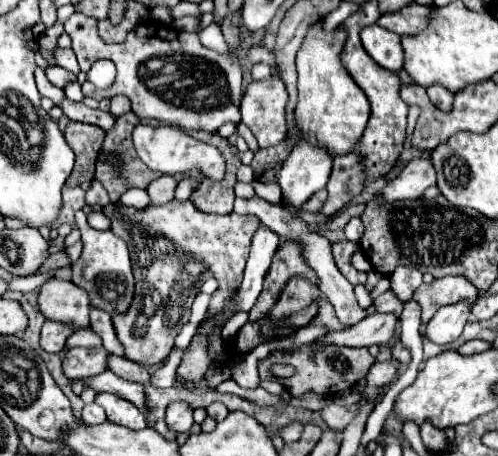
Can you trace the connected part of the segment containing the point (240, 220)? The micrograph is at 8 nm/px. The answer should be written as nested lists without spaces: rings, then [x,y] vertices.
[[[170,201],[166,205],[160,205],[160,207],[146,207],[146,209],[116,209],[114,203],[106,205],[104,207],[104,213],[110,215],[112,219],[112,231],[118,233],[126,243],[128,243],[128,249],[130,249],[130,259],[132,259],[132,273],[134,273],[134,297],[132,297],[132,303],[130,307],[124,311],[124,313],[112,313],[112,323],[114,323],[114,331],[116,331],[116,337],[120,339],[122,347],[124,347],[124,355],[144,367],[152,367],[152,365],[158,365],[172,349],[172,341],[176,339],[176,335],[180,333],[180,329],[184,327],[184,323],[188,321],[190,317],[190,305],[200,289],[200,283],[204,283],[208,277],[216,277],[220,287],[222,287],[222,297],[228,297],[228,285],[232,281],[242,281],[242,271],[244,271],[244,265],[246,265],[246,259],[248,259],[248,251],[250,251],[250,239],[252,239],[252,233],[256,231],[256,225],[260,225],[260,219],[256,215],[236,215],[236,213],[228,213],[228,215],[208,215],[208,213],[200,213],[192,201]]]

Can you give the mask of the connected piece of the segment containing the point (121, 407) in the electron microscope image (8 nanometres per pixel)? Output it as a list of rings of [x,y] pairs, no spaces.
[[[96,393],[96,403],[104,407],[108,419],[114,423],[120,423],[130,429],[144,429],[148,425],[146,417],[130,401],[120,399],[112,393]]]

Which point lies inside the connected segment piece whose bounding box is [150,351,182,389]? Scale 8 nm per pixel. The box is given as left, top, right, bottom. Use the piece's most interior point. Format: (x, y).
(161, 377)

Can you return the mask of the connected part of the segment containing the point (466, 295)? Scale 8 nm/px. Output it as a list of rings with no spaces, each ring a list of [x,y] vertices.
[[[442,277],[434,279],[432,283],[422,283],[414,291],[414,299],[422,307],[422,321],[430,321],[432,315],[442,307],[456,303],[460,299],[474,301],[478,297],[478,289],[470,283],[464,281],[464,277]]]

